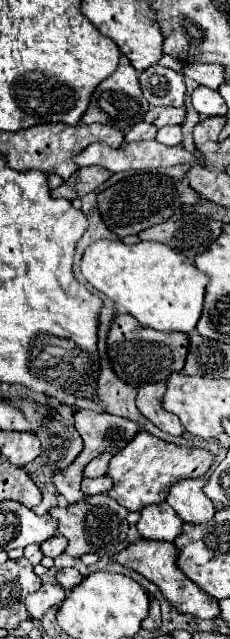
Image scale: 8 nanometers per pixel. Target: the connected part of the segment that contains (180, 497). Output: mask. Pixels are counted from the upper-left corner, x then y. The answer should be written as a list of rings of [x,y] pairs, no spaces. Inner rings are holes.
[[[184,479],[176,481],[170,487],[170,493],[166,497],[168,505],[178,513],[178,517],[186,523],[206,523],[214,517],[214,505],[204,495],[202,487],[206,485],[206,479]]]

